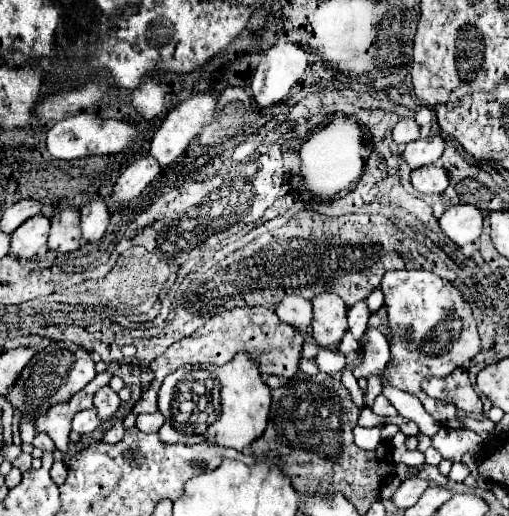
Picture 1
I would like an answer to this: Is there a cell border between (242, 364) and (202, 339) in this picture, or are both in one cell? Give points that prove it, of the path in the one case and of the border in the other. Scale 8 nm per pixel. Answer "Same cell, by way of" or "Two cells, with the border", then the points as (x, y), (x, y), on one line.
Two cells, with the border (177, 370), (188, 364), (226, 365), (231, 359), (235, 358), (235, 355), (247, 350), (254, 360), (259, 361), (262, 376), (265, 377)

